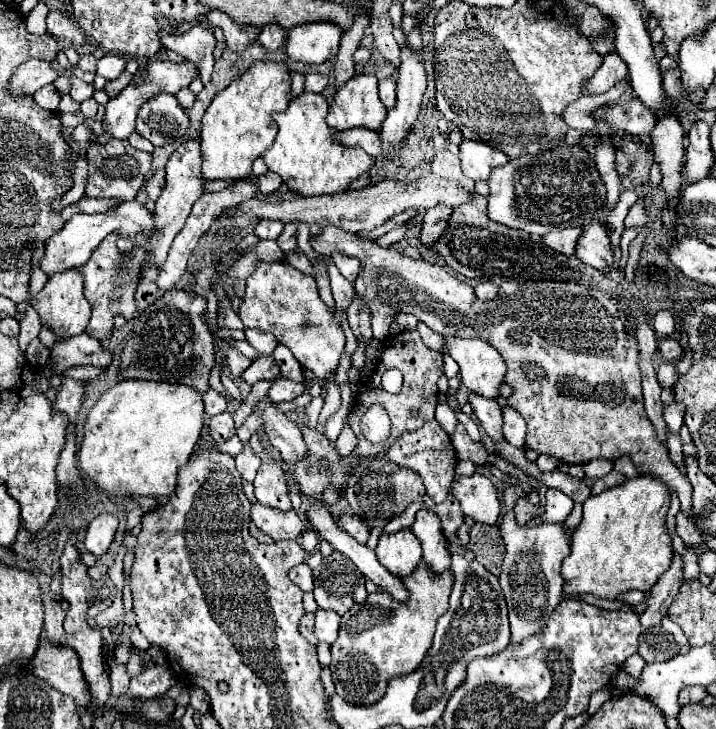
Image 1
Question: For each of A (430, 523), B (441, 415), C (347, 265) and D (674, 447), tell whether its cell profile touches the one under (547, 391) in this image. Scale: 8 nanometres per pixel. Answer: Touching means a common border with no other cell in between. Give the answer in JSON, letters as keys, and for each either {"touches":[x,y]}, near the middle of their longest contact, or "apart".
{"A":"apart","B":"apart","C":{"touches":[352,257]},"D":{"touches":[673,461]}}

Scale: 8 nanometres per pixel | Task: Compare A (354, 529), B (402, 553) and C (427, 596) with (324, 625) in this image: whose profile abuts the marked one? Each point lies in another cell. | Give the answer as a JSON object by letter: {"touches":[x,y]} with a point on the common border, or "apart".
{"A":"apart","B":"apart","C":{"touches":[338,630]}}

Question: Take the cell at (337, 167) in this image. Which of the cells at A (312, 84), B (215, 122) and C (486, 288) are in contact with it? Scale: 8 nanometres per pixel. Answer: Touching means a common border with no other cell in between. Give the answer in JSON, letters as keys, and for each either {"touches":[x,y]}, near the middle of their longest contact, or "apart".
{"A":{"touches":[313,91]},"B":{"touches":[275,125]},"C":"apart"}

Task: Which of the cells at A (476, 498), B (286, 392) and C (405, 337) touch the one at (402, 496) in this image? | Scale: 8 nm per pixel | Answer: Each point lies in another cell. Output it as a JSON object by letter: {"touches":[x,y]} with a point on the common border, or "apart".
{"A":"apart","B":"apart","C":{"touches":[368,456]}}

